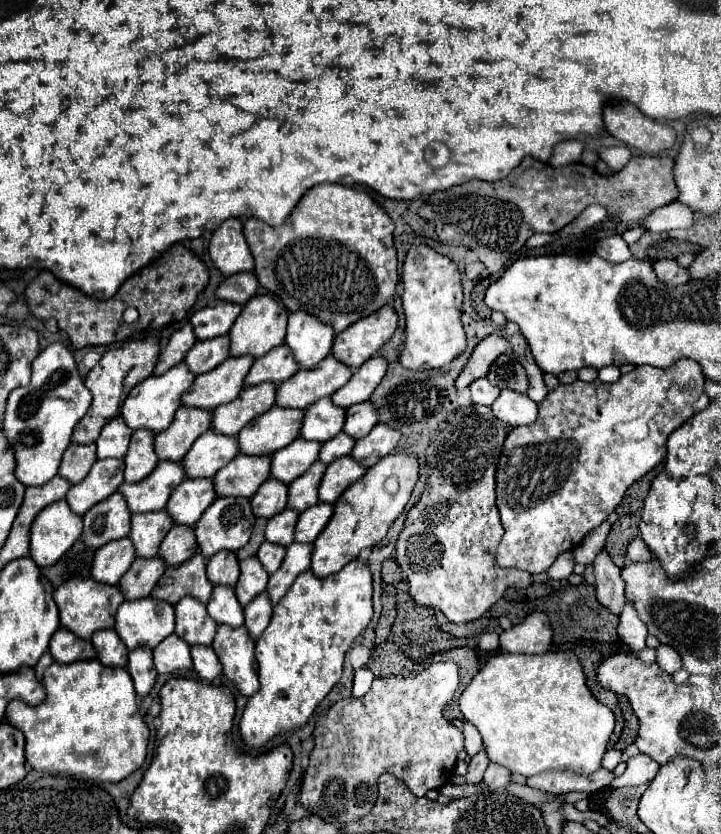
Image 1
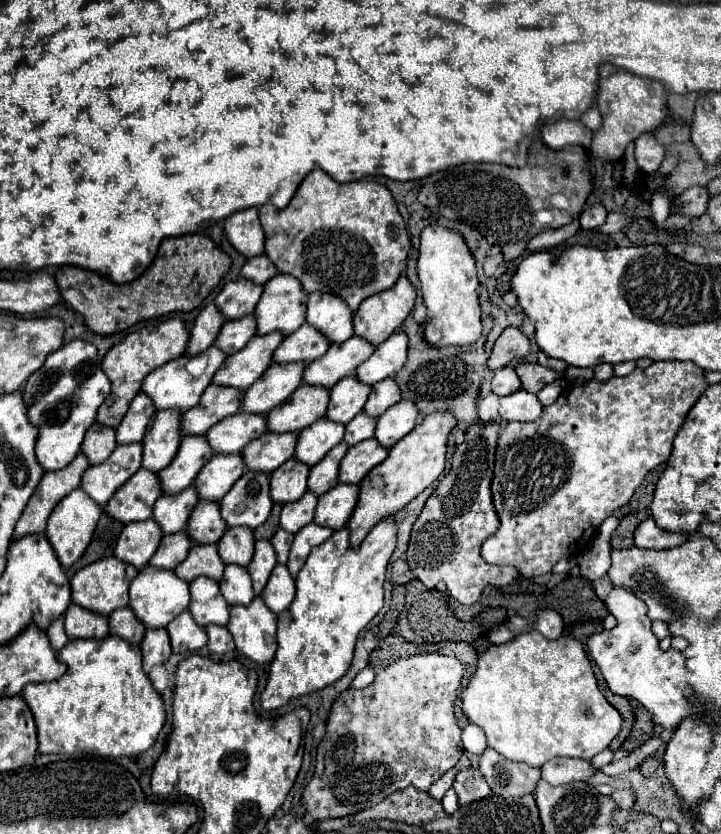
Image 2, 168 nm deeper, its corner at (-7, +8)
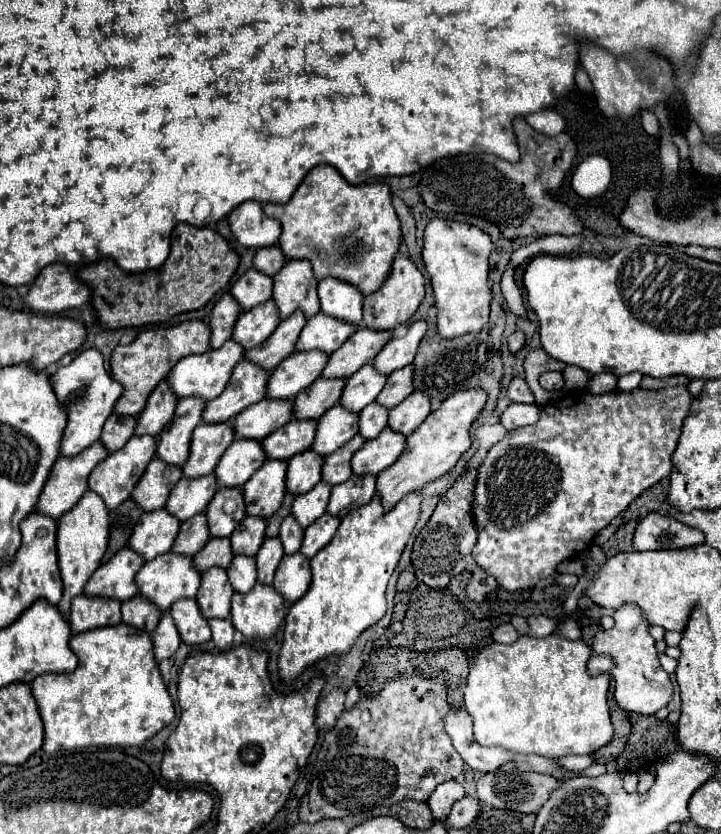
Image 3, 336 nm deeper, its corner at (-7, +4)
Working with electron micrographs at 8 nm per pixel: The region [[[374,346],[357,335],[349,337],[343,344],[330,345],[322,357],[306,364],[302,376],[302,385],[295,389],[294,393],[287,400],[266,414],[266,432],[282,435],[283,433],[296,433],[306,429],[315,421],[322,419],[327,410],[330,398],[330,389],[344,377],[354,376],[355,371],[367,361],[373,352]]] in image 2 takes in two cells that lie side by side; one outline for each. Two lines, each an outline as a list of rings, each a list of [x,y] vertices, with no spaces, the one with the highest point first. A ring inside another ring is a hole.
[[[357,335],[349,337],[343,344],[330,345],[322,357],[306,364],[302,383],[330,390],[344,377],[354,376],[359,365],[373,355],[375,348]]]
[[[302,383],[300,387],[295,389],[291,397],[276,405],[269,414],[266,414],[266,432],[279,435],[283,433],[299,434],[302,429],[306,429],[309,425],[324,417],[329,398],[330,390]]]

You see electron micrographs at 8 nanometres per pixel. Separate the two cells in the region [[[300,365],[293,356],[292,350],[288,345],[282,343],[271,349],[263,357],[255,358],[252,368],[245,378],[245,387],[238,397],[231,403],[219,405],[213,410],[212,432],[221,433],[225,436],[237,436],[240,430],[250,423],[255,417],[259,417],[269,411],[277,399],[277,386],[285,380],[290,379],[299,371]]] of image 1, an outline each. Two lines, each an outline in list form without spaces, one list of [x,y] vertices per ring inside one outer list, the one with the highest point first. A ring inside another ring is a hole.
[[[282,343],[271,349],[263,357],[255,358],[252,368],[245,378],[245,386],[271,382],[275,385],[282,384],[299,371],[300,365],[293,356],[288,345]]]
[[[274,383],[245,386],[234,401],[213,410],[211,431],[237,436],[252,419],[269,411],[276,404],[276,399],[277,385]]]

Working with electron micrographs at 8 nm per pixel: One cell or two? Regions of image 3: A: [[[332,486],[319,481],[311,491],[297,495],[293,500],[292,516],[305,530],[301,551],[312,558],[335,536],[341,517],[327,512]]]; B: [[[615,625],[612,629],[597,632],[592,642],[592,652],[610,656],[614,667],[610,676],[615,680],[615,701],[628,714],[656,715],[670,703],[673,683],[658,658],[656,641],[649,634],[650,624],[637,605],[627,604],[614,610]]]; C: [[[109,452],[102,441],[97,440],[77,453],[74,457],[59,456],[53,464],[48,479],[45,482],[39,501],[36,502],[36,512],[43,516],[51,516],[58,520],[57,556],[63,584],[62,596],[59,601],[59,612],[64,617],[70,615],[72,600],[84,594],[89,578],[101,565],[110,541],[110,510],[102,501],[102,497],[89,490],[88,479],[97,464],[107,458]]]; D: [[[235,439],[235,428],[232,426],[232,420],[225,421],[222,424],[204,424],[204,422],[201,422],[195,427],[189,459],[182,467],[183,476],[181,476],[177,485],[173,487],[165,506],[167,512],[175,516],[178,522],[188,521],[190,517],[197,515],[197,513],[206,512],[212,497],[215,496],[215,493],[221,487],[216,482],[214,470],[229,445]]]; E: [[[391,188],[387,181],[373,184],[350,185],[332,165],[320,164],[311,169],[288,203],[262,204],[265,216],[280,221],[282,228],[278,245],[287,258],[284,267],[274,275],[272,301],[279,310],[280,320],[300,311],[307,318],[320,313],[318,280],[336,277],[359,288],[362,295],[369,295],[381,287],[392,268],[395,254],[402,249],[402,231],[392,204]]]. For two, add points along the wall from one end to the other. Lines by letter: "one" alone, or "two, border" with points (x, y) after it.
A: two, border (326, 512), (315, 520), (304, 529)
B: one
C: two, border (88, 489), (70, 509), (57, 519)
D: two, border (214, 472), (194, 477), (183, 476)
E: two, border (288, 260), (307, 260), (318, 279)

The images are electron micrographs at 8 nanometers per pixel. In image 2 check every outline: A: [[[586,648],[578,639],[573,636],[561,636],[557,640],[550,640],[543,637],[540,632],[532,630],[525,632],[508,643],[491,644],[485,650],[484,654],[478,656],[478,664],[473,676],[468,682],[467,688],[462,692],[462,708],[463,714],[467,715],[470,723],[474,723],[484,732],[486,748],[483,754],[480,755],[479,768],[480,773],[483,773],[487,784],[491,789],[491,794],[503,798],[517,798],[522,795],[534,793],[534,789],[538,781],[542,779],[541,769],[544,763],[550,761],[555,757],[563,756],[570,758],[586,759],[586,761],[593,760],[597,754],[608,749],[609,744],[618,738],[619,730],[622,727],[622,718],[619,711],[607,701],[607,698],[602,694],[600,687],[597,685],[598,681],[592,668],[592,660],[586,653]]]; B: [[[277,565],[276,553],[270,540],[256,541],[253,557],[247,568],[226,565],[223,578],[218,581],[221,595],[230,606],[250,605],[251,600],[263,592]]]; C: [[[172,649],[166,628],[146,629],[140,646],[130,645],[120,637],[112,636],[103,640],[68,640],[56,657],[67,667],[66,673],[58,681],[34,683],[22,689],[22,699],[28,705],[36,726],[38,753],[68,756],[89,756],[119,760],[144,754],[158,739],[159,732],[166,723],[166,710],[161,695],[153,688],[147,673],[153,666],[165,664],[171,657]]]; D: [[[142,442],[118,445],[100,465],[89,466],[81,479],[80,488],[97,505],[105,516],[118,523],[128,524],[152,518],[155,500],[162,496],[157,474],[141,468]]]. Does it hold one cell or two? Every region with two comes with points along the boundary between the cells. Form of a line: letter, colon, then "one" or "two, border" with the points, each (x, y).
A: two, border (486, 747), (494, 748), (511, 760), (526, 762), (531, 766), (539, 768)
B: two, border (247, 568), (252, 591), (255, 595)
C: two, border (140, 646), (141, 667), (146, 674)
D: two, border (140, 468), (120, 487), (102, 507)

